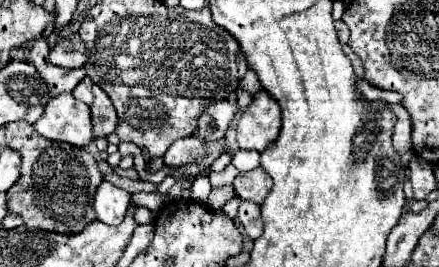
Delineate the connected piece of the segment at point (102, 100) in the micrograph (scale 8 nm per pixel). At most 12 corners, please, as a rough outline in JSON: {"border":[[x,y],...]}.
{"border":[[93,84],[93,134],[109,136],[117,114],[109,96]]}

